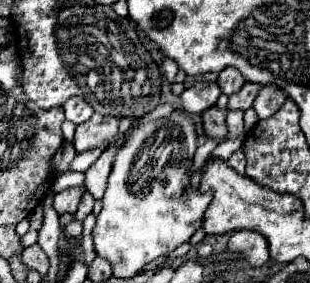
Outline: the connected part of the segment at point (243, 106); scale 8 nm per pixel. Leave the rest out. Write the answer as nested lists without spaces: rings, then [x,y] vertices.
[[[246,82],[246,84],[242,86],[242,90],[230,94],[228,108],[230,108],[230,110],[248,110],[248,108],[252,106],[252,102],[254,102],[254,98],[256,98],[256,94],[258,94],[260,88],[262,88],[260,84]]]

